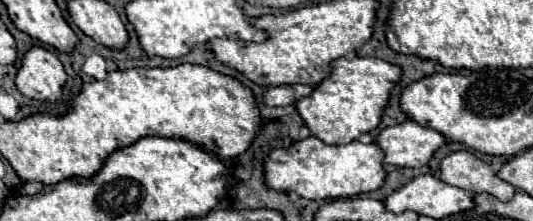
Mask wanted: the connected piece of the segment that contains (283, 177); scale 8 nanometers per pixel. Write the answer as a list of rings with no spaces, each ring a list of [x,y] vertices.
[[[310,136],[288,146],[288,150],[272,150],[266,160],[266,184],[274,190],[296,192],[308,200],[326,198],[346,198],[362,192],[372,192],[386,182],[386,164],[382,148],[372,144],[362,144],[358,140],[350,144],[324,144],[320,138]]]

